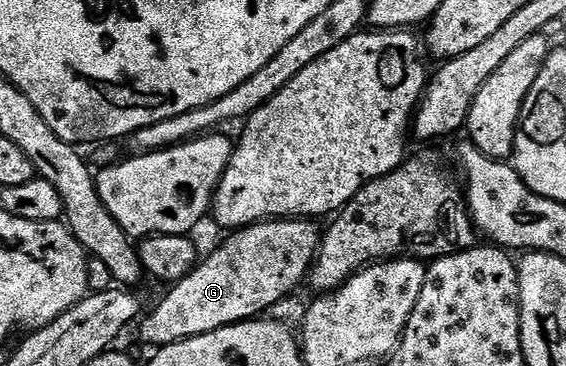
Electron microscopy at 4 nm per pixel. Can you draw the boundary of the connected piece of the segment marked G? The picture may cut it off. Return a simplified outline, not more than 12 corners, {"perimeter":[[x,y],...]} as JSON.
{"perimeter":[[251,223],[141,320],[151,348],[261,316],[309,276],[320,227]]}

